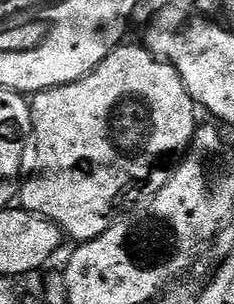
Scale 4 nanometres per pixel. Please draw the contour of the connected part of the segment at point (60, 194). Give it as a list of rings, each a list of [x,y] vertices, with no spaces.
[[[122,45],[117,47],[94,71],[87,73],[87,77],[83,77],[74,83],[59,85],[46,91],[36,92],[31,99],[31,110],[33,113],[33,133],[31,139],[34,144],[37,142],[37,172],[29,180],[26,178],[20,184],[20,206],[24,210],[41,215],[44,219],[50,219],[68,238],[70,235],[71,238],[77,239],[73,241],[76,241],[78,244],[85,243],[88,239],[99,237],[112,225],[119,215],[117,206],[124,201],[125,194],[132,187],[138,187],[139,190],[145,191],[144,194],[146,196],[157,195],[159,189],[163,189],[167,185],[167,181],[170,175],[173,174],[173,169],[177,166],[179,160],[192,147],[193,134],[197,132],[199,126],[199,120],[197,120],[199,108],[187,93],[187,89],[183,85],[179,73],[172,64],[153,55],[144,45],[138,45],[138,47]]]

